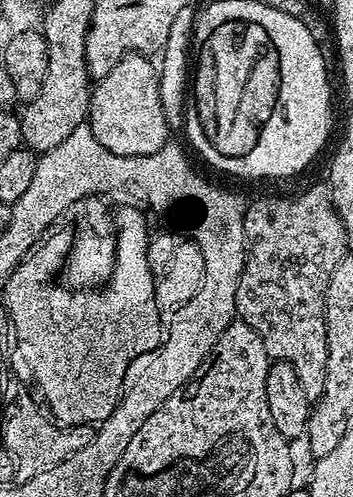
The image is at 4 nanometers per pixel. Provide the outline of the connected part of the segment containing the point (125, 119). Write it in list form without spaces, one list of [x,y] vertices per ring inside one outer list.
[[[128,53],[110,71],[105,78],[97,80],[91,86],[92,98],[88,104],[87,125],[92,128],[94,139],[106,147],[114,155],[123,157],[141,157],[142,155],[154,155],[154,151],[169,144],[170,130],[167,125],[166,115],[162,109],[162,99],[159,98],[160,78],[155,64],[145,54]]]

